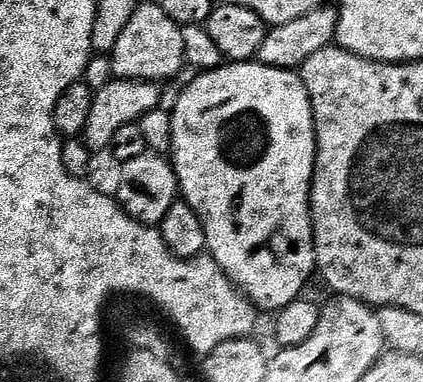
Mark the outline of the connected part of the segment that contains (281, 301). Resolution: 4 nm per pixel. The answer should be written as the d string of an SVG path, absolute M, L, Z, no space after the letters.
M224 63L218 69L208 69L195 75L184 87L183 94L176 99L175 109L172 108L170 114L173 119L173 147L169 160L175 166L182 200L193 207L193 211L197 211L197 219L201 219L201 227L205 227L206 252L243 292L243 296L251 300L256 310L278 311L300 300L304 296L303 288L307 280L311 273L316 272L315 232L311 226L311 182L315 179L315 116L302 76L290 69L274 69L258 63Z

